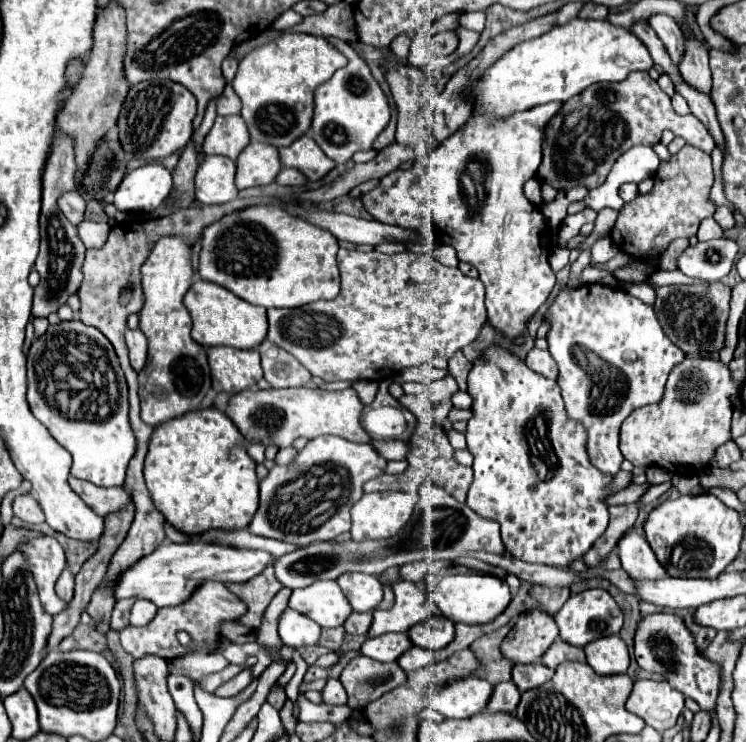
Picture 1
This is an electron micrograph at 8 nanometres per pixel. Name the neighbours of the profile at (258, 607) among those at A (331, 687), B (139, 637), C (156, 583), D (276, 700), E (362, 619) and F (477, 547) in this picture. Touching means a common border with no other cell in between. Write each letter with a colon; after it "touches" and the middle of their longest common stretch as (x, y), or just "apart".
A: apart
B: touches (239, 598)
C: touches (252, 578)
D: apart
E: apart
F: touches (276, 576)

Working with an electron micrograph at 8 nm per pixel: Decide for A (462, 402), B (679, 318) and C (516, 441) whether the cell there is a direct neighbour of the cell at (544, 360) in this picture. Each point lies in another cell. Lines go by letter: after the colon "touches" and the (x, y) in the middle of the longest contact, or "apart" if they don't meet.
A: apart
B: apart
C: touches (537, 372)

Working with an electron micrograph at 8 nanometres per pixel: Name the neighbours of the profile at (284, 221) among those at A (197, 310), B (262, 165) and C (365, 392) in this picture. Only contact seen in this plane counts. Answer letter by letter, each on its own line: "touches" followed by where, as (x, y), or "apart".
A: touches (232, 292)
B: apart
C: apart

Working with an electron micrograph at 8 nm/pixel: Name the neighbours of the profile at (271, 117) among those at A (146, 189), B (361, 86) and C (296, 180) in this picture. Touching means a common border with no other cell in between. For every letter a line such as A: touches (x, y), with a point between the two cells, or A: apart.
A: apart
B: touches (313, 107)
C: apart

